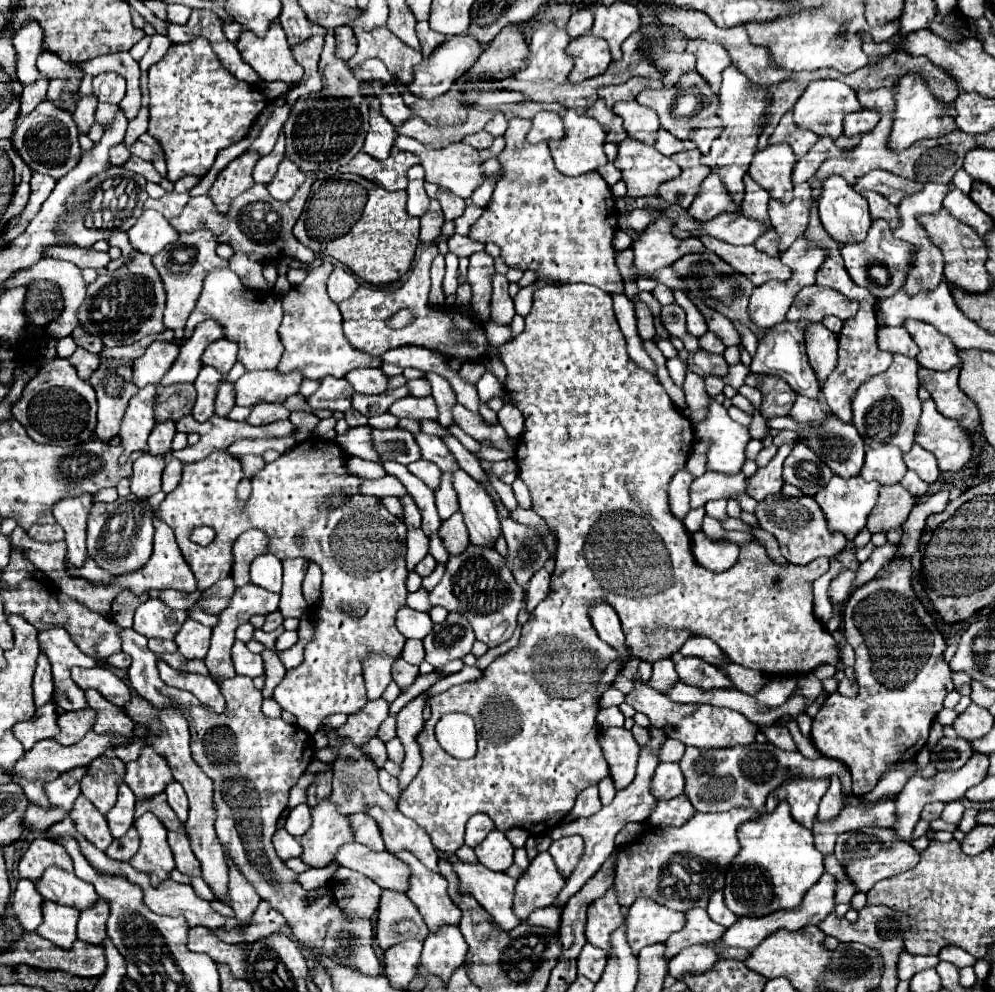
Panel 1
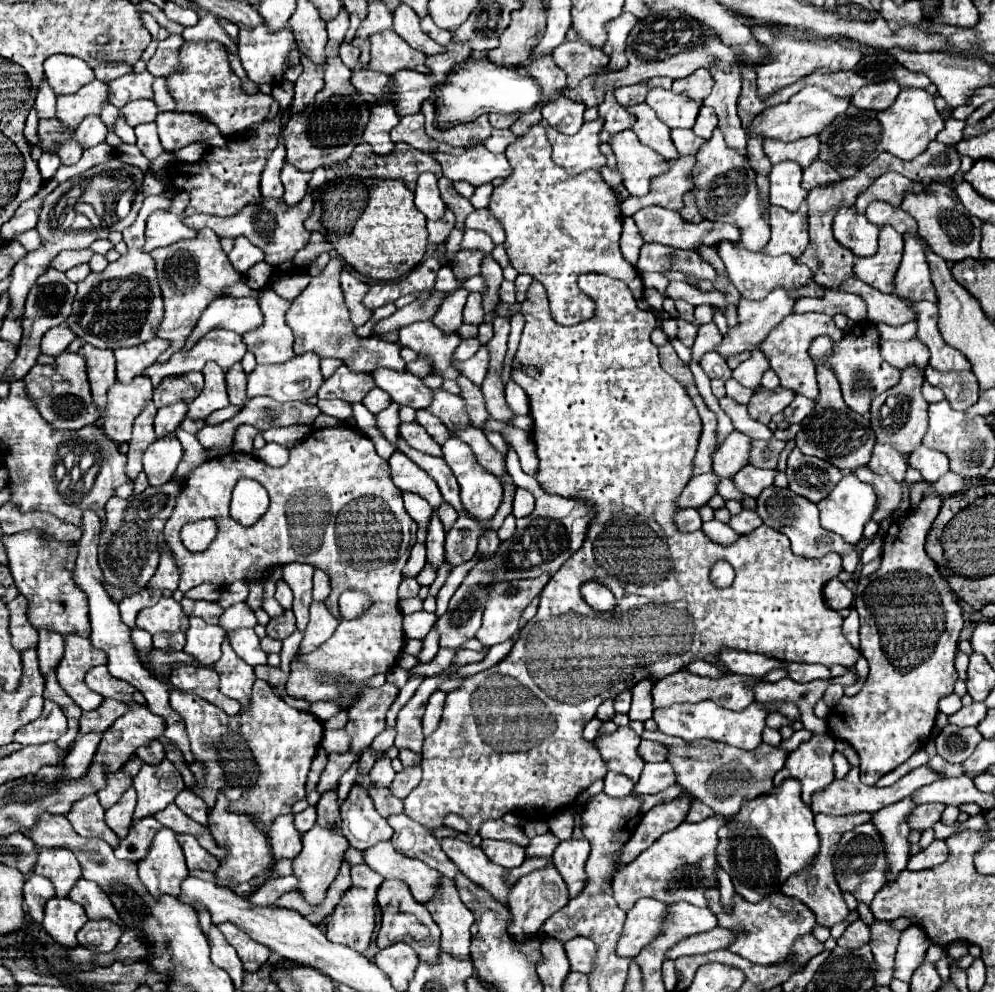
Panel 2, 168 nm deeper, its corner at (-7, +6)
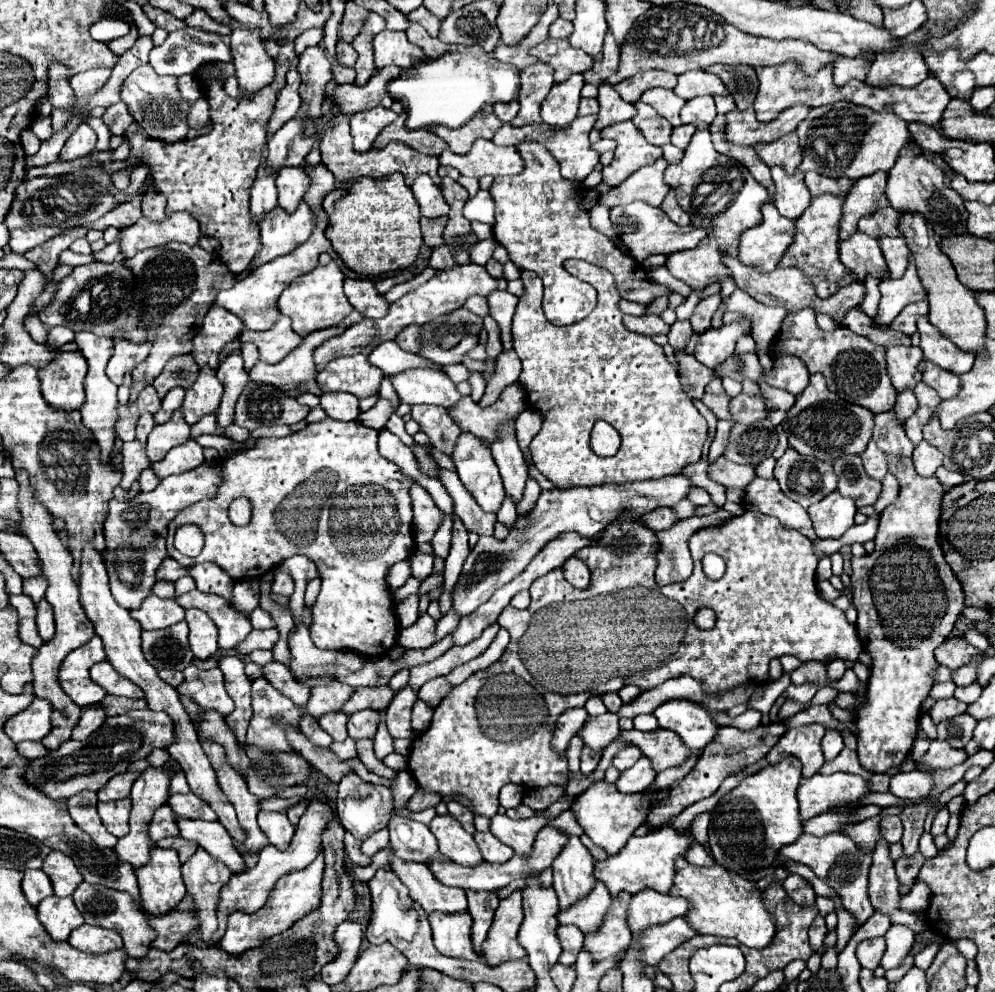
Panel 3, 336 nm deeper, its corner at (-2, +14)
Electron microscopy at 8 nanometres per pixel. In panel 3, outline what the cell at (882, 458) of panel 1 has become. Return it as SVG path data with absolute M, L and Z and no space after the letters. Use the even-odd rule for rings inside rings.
M874 440L868 444L868 448L864 450L864 454L860 454L860 458L864 462L864 468L866 468L868 476L882 480L888 474L888 456L886 456L886 452L882 452L876 446Z

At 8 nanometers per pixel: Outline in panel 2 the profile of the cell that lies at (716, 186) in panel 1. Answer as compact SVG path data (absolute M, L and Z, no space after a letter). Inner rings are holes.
M691 192L685 194L685 206L679 210L679 214L681 214L683 220L689 220L693 224L697 224L697 222L703 220L701 214L699 214L699 210L697 210L697 206L695 206L695 198L693 198Z

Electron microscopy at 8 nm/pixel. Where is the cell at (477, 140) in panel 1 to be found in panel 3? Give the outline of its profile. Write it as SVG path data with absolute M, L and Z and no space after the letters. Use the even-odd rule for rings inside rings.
M578 116L566 128L552 128L552 126L544 124L544 122L534 122L534 124L528 124L528 126L522 126L522 128L502 124L496 130L496 136L492 138L492 142L496 146L516 146L516 144L520 144L524 140L536 140L536 142L544 144L548 148L548 152L558 160L564 178L574 180L574 182L582 182L596 168L596 164L600 162L600 154L596 150L592 150L590 140L588 140L588 132L592 130L594 122L596 122L596 116Z

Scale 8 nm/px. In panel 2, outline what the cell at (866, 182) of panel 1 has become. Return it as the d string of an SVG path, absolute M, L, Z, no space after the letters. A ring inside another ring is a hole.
M885 172L883 176L879 176L855 202L857 212L865 214L865 208L869 206L869 202L873 200L885 200L887 204L893 204L893 208L901 206L901 200L905 196L905 192L913 190L913 192L921 192L925 188L925 184L921 182L911 182L905 176L897 174L897 172Z

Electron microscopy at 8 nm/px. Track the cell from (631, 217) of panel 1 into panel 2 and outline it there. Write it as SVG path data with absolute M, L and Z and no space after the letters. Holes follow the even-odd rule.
M647 206L641 208L639 212L633 214L633 220L639 228L639 234L643 238L643 242L657 242L663 246L671 246L671 248L679 248L679 250L697 250L701 246L715 246L717 240L739 240L739 228L731 226L731 224L723 224L723 222L699 222L699 224L689 224L685 222L679 212L673 210L665 210L661 206Z

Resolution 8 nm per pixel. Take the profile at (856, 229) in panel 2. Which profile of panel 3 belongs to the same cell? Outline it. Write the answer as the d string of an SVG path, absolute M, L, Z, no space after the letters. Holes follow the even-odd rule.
M856 230L850 238L840 240L838 246L840 246L842 264L848 266L858 276L860 282L868 274L876 278L886 276L886 262L884 262L884 256L876 238Z

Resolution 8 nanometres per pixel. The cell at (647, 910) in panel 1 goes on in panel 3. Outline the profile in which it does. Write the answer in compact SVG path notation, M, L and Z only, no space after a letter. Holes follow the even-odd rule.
M620 892L618 898L612 900L612 912L608 912L608 920L604 920L604 928L596 932L596 936L584 938L584 948L596 956L596 960L604 960L608 956L618 956L628 950L632 942L632 932L628 928L628 904L632 894Z

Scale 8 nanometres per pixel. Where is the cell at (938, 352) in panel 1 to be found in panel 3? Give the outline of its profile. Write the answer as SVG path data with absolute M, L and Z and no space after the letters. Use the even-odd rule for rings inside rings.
M920 316L918 322L918 334L920 334L920 348L924 352L924 360L930 360L938 364L940 368L946 368L954 374L970 372L974 366L974 354L962 352L956 344L952 344L946 336L942 336L930 322L928 316Z

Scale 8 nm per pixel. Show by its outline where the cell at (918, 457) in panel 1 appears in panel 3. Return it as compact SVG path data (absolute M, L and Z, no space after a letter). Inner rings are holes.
M922 440L912 454L914 468L920 476L934 476L936 468L942 464L942 452L934 446L930 446L926 440Z

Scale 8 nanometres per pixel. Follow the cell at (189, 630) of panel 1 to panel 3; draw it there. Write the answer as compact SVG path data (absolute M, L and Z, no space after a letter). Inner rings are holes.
M196 608L186 610L186 622L190 626L190 650L198 660L208 660L218 652L218 642L216 642L216 626L214 622Z

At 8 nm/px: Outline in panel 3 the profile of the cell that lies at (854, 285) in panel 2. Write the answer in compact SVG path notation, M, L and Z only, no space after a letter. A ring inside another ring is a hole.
M920 300L920 302L912 302L908 304L898 316L896 320L890 324L894 330L900 330L908 336L912 336L916 332L916 318L920 314L928 314L928 302L926 300Z

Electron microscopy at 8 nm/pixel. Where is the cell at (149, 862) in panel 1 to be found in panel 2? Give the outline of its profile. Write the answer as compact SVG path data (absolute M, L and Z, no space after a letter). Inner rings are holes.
M163 828L149 850L149 854L139 862L139 878L153 896L179 896L183 878L189 876L185 866L185 856L169 828Z

